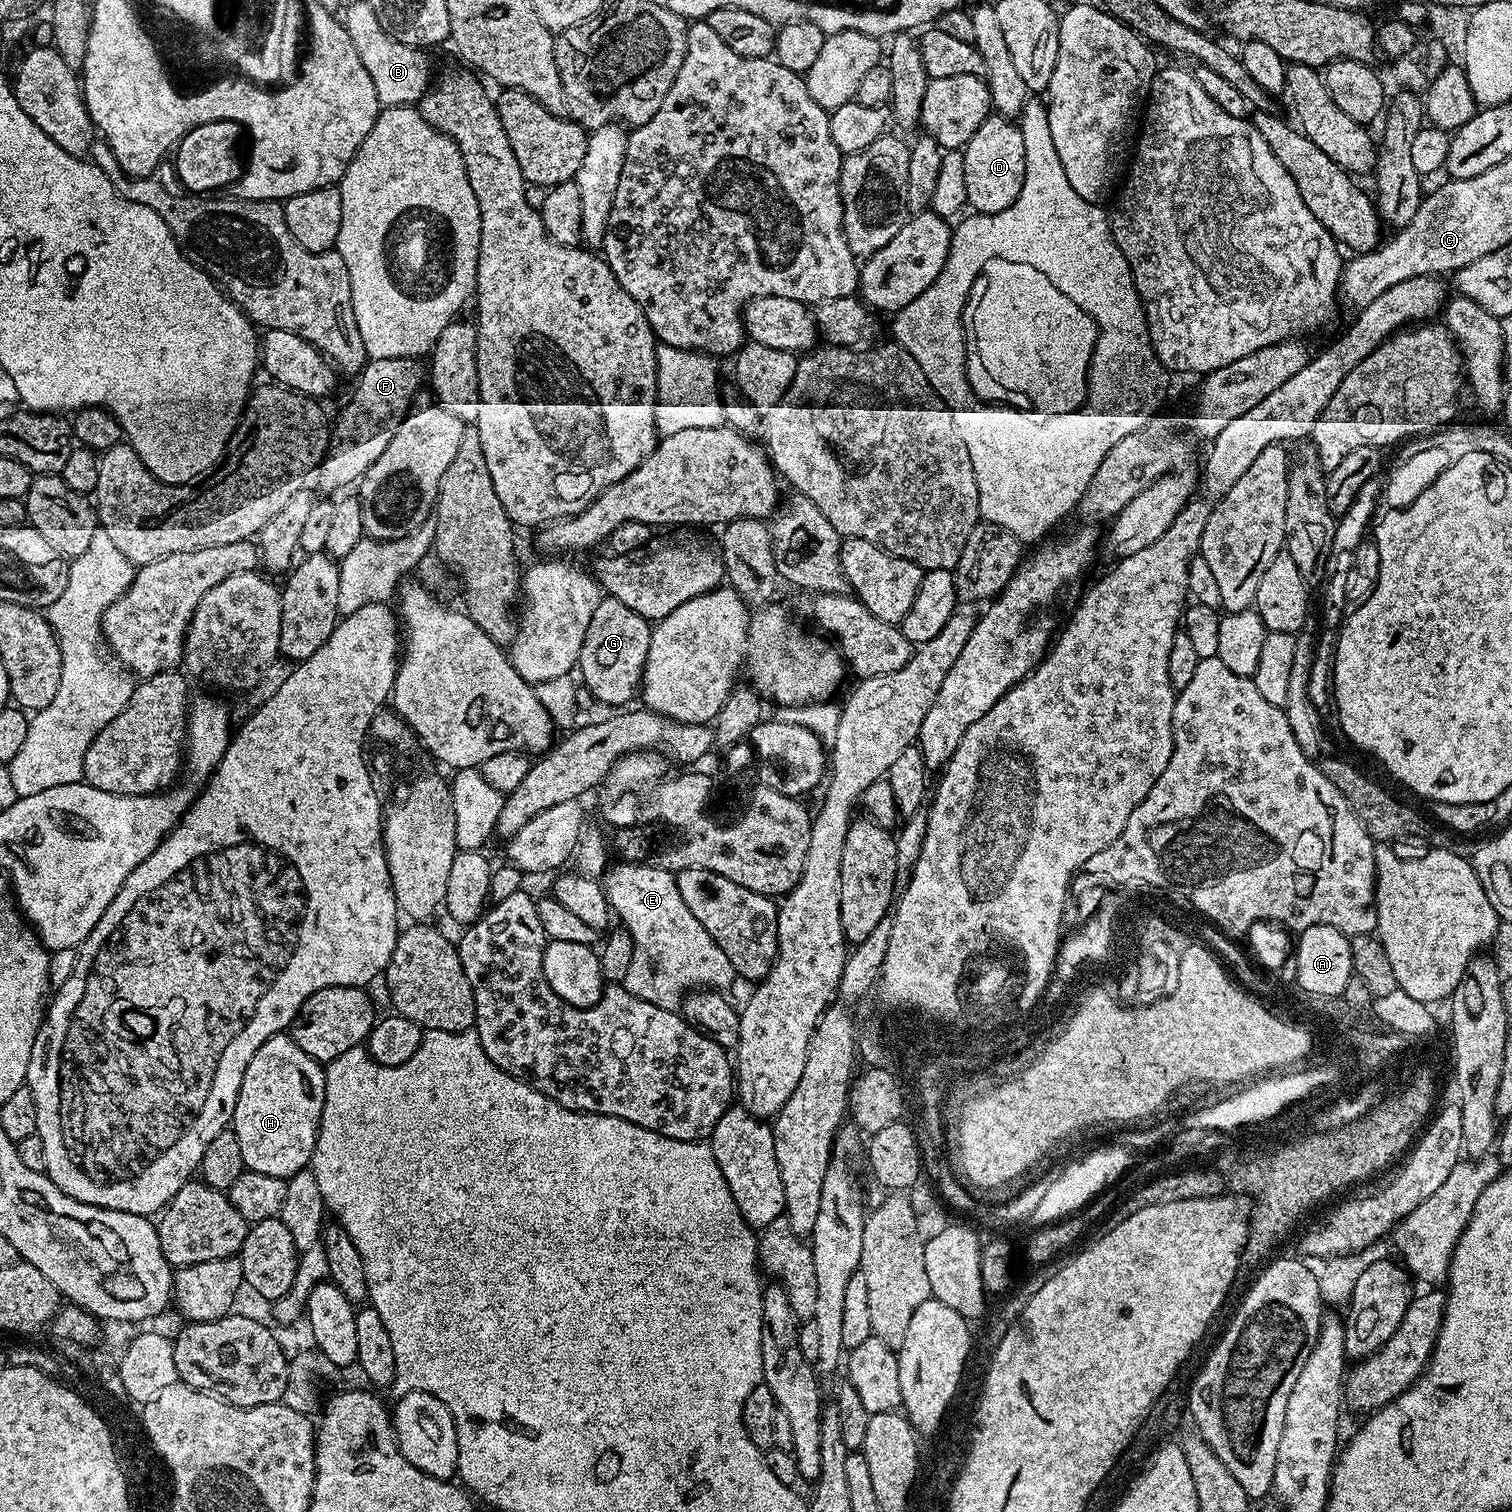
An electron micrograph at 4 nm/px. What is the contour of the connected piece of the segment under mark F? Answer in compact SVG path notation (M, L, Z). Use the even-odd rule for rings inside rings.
M407 356L406 358L378 358L377 360L369 360L364 365L364 369L359 372L358 379L355 381L355 383L357 382L356 389L353 390L348 405L341 410L336 424L334 420L331 425L328 450L325 452L318 469L321 488L319 491L321 493L323 493L322 491L337 491L336 493L339 493L344 490L339 490L339 488L344 488L347 484L355 485L360 477L366 474L366 470L370 470L370 466L374 466L374 462L378 462L382 450L386 450L386 446L390 446L390 438L394 438L394 430L398 430L398 426L404 421L404 416L421 391L420 383L423 380L425 383L426 368L425 365L423 368L420 363L419 359Z

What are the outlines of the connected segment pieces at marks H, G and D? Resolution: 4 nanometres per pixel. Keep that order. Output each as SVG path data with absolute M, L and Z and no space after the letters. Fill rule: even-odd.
M288 1034L271 1036L262 1042L254 1058L250 1058L246 1074L242 1074L242 1086L238 1090L238 1102L234 1106L230 1125L230 1130L238 1138L245 1169L258 1174L274 1174L274 1178L287 1180L289 1176L309 1167L318 1138L323 1105L324 1068L321 1061L310 1058L310 1054L306 1054L306 1050L302 1050L302 1046L293 1042Z
M605 595L598 602L598 606L594 609L594 615L590 618L590 626L586 630L586 638L582 642L582 650L580 651L580 663L578 665L578 676L584 684L588 687L588 692L597 700L600 704L620 704L616 706L624 706L628 699L633 695L634 697L638 692L638 681L640 679L640 673L644 671L644 663L646 662L646 654L650 650L650 638L652 637L653 625L646 618L642 618L642 614L638 614L634 610L630 610L630 606L625 606L623 602L618 602L618 598L614 598L610 595Z
M993 114L974 130L974 138L970 138L962 151L966 162L966 198L973 213L982 216L998 214L1022 194L1022 182L1026 178L1026 146L1019 123Z

